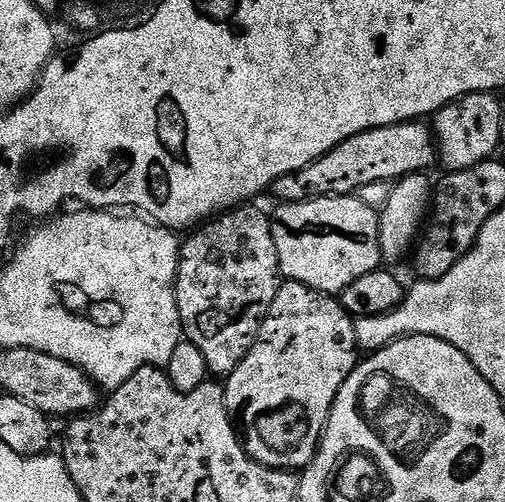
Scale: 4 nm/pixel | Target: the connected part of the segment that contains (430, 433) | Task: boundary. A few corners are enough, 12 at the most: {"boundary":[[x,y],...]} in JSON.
{"boundary":[[371,369],[355,417],[399,469],[419,469],[451,417],[391,369]]}

